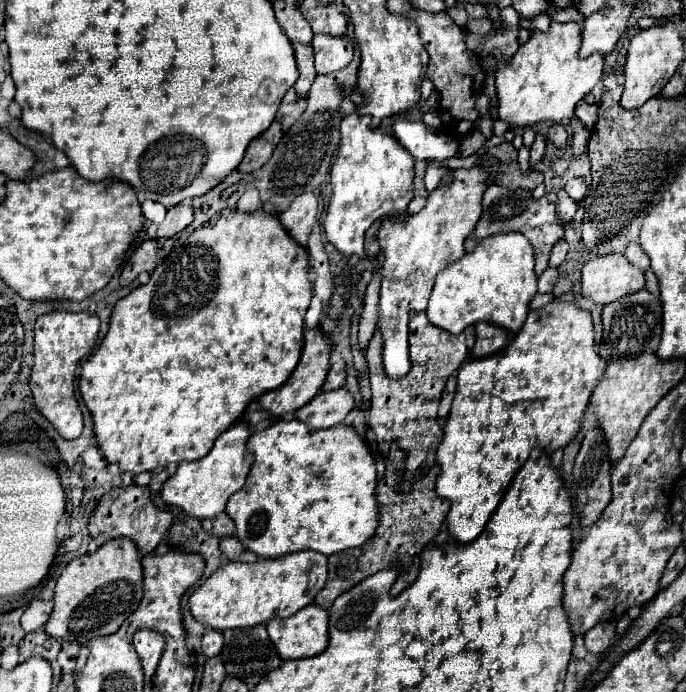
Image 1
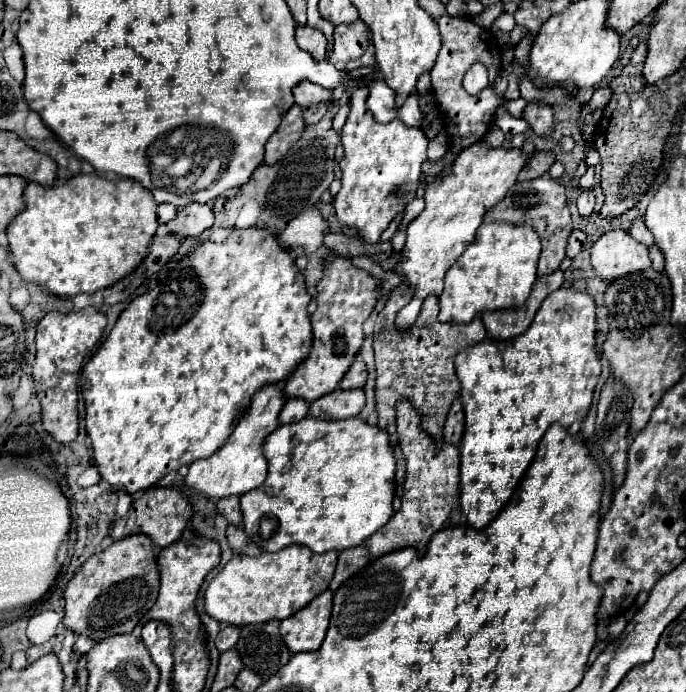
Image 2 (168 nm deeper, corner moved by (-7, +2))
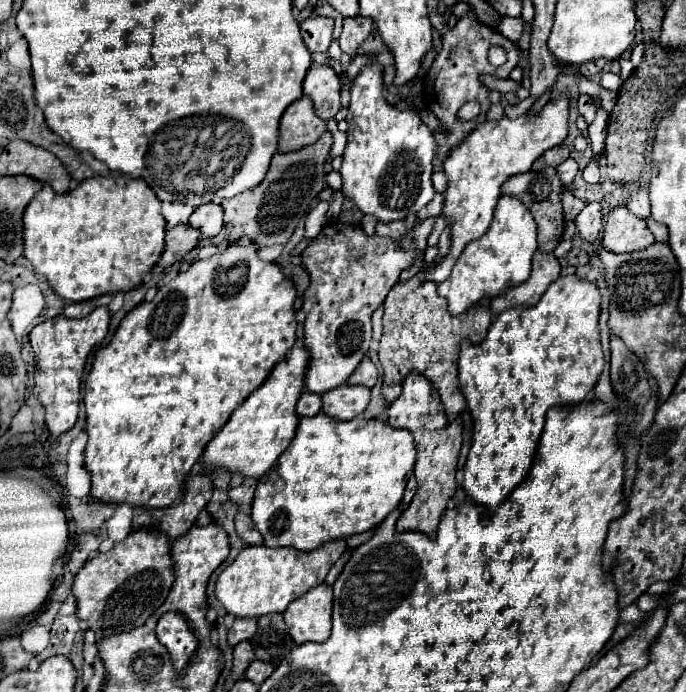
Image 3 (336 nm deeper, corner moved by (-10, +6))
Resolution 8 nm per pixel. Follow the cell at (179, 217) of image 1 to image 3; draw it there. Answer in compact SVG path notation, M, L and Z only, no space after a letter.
M208 203L208 205L194 209L188 225L198 229L204 239L218 235L222 229L222 207L218 203Z

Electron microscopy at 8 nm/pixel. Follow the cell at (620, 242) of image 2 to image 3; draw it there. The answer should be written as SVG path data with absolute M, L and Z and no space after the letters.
M616 207L608 213L608 221L602 233L602 247L612 253L632 253L646 249L654 243L652 231L642 219L630 213L626 207Z

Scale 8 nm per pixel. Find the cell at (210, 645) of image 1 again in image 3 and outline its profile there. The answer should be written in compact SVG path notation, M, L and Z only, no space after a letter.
M236 619L234 625L228 629L228 643L230 643L230 647L234 647L240 641L250 639L254 635L254 629L256 629L256 621Z

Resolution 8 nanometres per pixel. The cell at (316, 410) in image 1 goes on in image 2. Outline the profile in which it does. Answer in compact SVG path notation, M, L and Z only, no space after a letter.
M335 389L333 393L313 401L309 415L317 419L327 419L327 421L355 417L365 407L363 395L365 395L363 389L349 389L349 391Z

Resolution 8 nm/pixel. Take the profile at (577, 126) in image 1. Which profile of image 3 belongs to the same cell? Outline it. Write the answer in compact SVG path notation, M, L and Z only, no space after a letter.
M564 187L562 192L562 205L565 221L572 221L584 209L586 203L583 200L578 200L573 197L571 192Z

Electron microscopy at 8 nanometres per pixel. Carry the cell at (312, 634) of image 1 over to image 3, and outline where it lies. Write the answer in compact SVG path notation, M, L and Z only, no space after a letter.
M322 583L302 599L292 601L284 611L284 621L290 637L302 645L306 641L324 643L330 637L332 617L332 587Z

